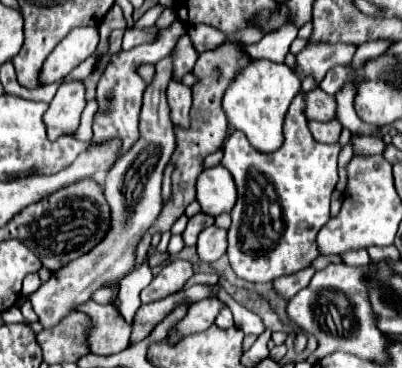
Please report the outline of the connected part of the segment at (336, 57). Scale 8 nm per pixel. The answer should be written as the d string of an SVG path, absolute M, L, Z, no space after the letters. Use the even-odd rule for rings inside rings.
M310 44L300 54L296 54L294 72L304 80L312 76L316 82L322 82L322 76L336 64L348 64L356 48L346 44Z

